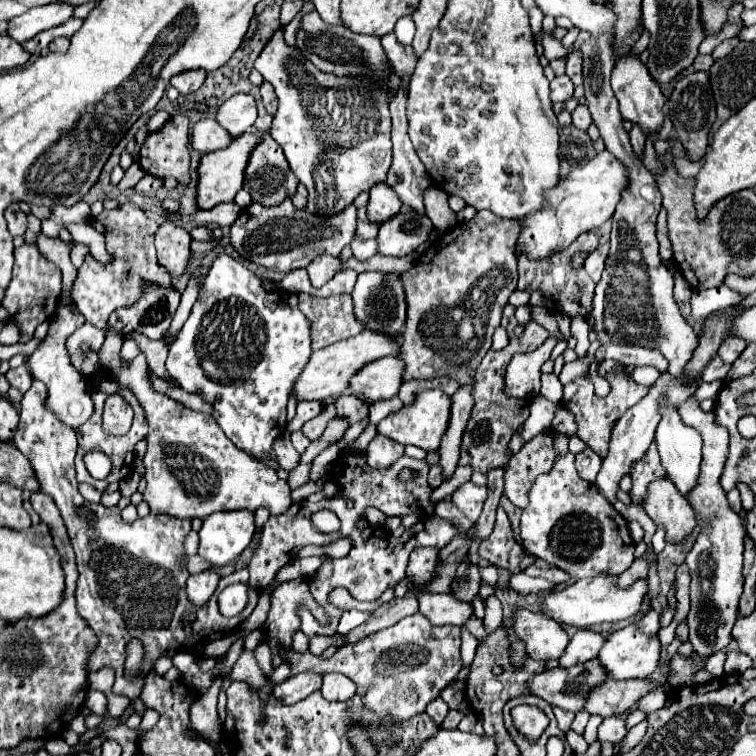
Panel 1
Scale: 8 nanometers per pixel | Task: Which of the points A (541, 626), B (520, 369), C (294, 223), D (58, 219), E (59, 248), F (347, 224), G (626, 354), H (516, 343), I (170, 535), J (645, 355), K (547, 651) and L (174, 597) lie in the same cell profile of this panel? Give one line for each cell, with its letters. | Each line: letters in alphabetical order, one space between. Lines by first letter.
A K
B
C F
D
E
G J
H
I L

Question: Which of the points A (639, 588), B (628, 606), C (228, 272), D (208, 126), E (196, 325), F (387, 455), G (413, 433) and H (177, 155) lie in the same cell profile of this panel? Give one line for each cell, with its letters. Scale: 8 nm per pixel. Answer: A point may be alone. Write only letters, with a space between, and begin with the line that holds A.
A B
C E
D
F
G
H

